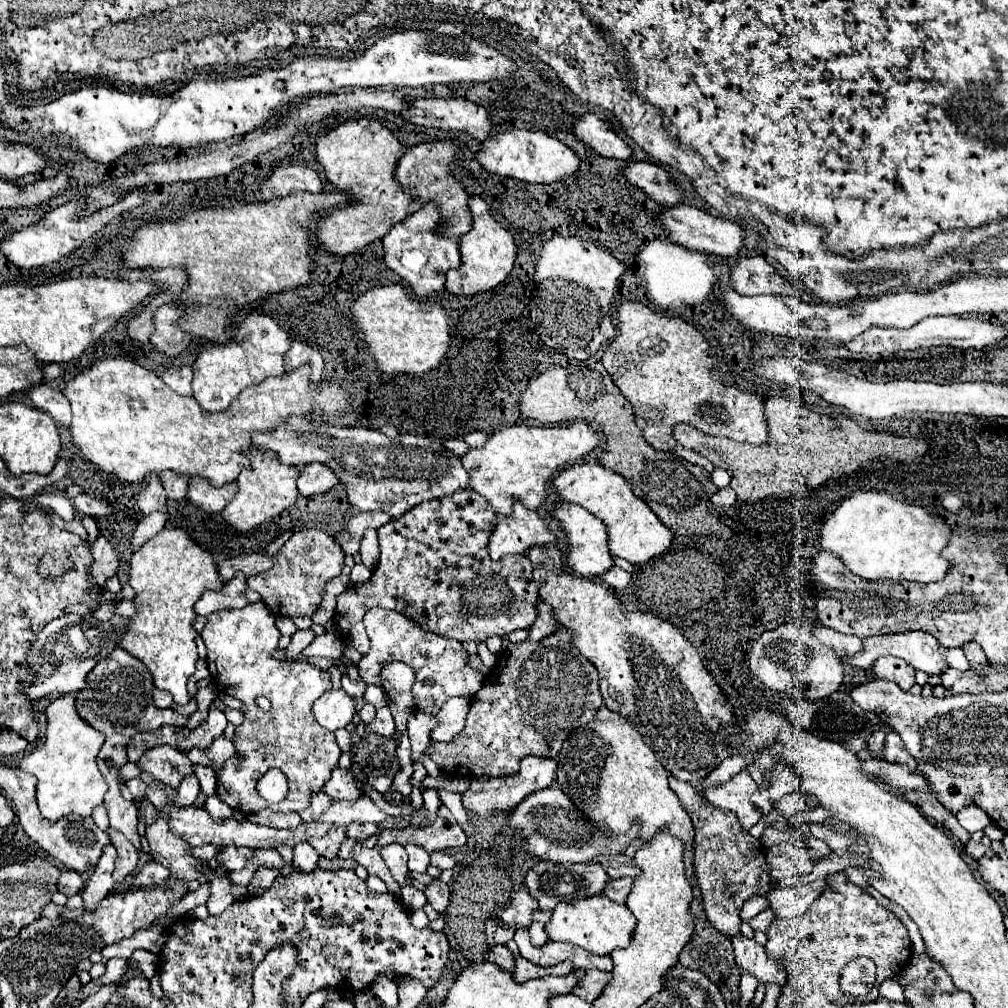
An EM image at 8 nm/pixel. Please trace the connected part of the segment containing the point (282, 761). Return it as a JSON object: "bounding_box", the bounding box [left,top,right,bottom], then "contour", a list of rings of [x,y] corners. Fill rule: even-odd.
{"bounding_box":[201,601,341,813],"contour":[[[263,601],[247,603],[237,611],[215,611],[207,617],[207,623],[201,631],[201,637],[207,645],[207,661],[213,671],[213,683],[221,693],[231,695],[243,703],[241,711],[245,721],[235,727],[235,751],[237,759],[225,761],[223,767],[213,769],[217,779],[217,795],[231,809],[243,813],[255,813],[259,809],[271,807],[255,791],[259,773],[277,767],[287,775],[289,793],[281,805],[287,811],[303,811],[309,807],[311,793],[321,791],[329,781],[331,771],[339,763],[341,749],[335,743],[335,735],[325,731],[313,717],[311,705],[331,689],[329,671],[311,665],[307,659],[295,661],[277,661],[271,657],[271,647],[277,647],[281,637],[275,627],[275,615],[265,607]],[[241,617],[253,617],[257,625],[243,625]],[[263,695],[271,701],[271,711],[257,707],[255,699]]]}

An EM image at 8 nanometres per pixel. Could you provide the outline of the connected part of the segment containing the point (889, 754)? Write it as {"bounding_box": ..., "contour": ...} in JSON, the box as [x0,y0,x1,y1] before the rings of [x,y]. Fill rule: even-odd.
{"bounding_box":[883,733,917,769],"contour":[[[887,733],[885,739],[885,749],[883,749],[883,759],[889,763],[899,763],[899,765],[909,765],[911,769],[917,767],[913,755],[907,753],[903,741],[895,733]]]}

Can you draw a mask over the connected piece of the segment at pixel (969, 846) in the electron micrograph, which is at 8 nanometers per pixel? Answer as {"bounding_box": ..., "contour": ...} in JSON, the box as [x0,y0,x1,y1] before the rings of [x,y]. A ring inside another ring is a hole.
{"bounding_box":[965,835,991,861],"contour":[[[983,835],[981,841],[969,841],[969,843],[965,843],[965,853],[977,861],[977,859],[981,859],[987,853],[989,845],[991,845],[991,839]]]}

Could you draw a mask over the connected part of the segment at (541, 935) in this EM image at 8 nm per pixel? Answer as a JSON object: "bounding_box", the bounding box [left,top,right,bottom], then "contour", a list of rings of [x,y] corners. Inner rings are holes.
{"bounding_box":[529,911,549,947],"contour":[[[537,911],[537,915],[539,915],[539,917],[533,915],[531,927],[529,927],[529,935],[531,935],[531,943],[533,943],[535,947],[543,947],[543,945],[549,941],[549,937],[547,937],[547,933],[545,933],[545,923],[541,921],[543,911]]]}

